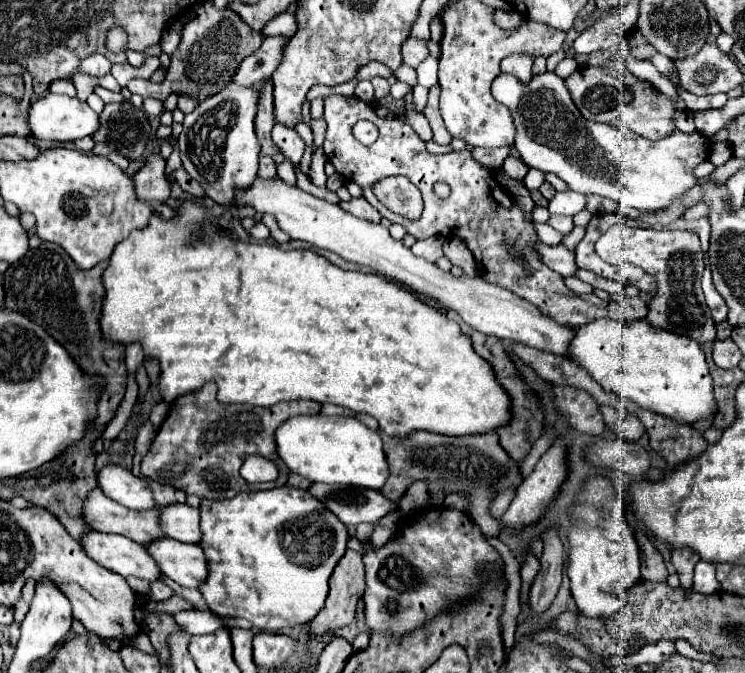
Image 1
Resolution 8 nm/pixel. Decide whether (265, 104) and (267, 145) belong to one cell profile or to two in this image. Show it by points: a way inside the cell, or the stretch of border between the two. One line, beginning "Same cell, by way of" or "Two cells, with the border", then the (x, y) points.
Same cell, by way of (265, 125)

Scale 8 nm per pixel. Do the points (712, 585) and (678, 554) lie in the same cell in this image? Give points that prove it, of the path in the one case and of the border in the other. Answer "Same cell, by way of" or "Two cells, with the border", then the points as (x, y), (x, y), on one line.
Two cells, with the border (692, 589), (694, 579), (694, 568), (700, 560)

